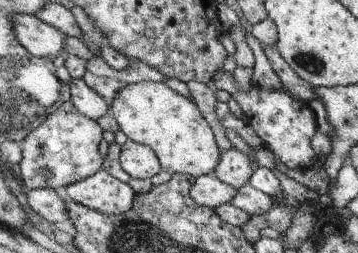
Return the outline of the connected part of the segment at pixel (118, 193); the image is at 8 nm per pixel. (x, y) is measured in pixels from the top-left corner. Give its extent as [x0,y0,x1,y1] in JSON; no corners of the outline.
[66,169,135,215]

